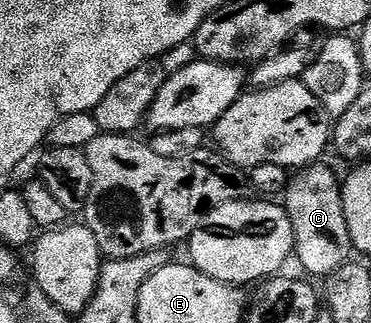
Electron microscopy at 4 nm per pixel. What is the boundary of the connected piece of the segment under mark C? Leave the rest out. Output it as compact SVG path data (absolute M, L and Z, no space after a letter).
M314 164L296 171L289 179L283 205L291 220L296 261L301 261L307 273L314 274L309 276L324 280L331 272L335 272L335 268L350 261L354 248L351 232L347 228L347 216L343 212L341 182L325 164Z

